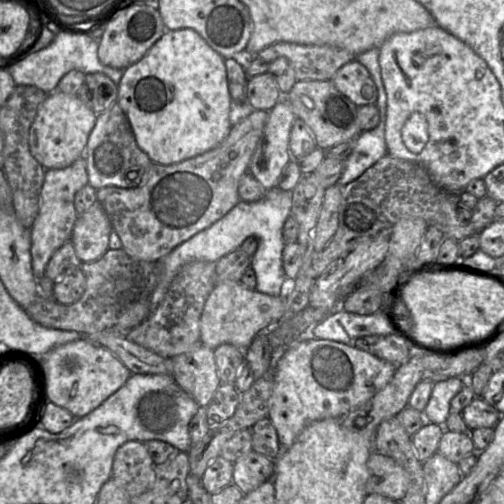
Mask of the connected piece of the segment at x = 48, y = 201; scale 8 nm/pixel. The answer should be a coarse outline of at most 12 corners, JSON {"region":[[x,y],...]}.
{"region":[[84,156],[47,169],[31,230],[32,270],[45,276],[70,241],[76,193],[89,184]]}

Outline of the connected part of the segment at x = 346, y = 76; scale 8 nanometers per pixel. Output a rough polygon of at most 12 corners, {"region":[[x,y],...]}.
{"region":[[357,59],[332,82],[356,106],[377,101],[377,87]]}

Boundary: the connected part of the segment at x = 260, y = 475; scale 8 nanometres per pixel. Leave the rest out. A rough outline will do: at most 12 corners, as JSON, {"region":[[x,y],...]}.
{"region":[[255,451],[233,463],[232,483],[244,494],[262,485],[274,460]]}

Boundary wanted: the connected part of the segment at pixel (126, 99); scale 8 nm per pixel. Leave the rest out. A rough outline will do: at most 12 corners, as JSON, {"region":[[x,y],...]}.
{"region":[[166,30],[117,103],[152,163],[216,148],[235,121],[225,59]]}

